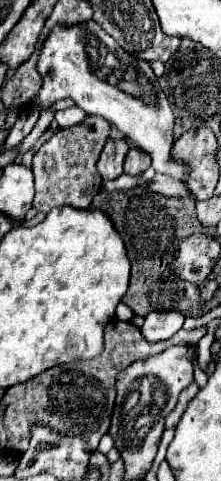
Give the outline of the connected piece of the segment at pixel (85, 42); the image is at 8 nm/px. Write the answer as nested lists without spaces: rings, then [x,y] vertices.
[[[85,20],[71,26],[57,24],[51,28],[43,42],[37,68],[43,86],[31,102],[33,108],[49,108],[61,98],[71,98],[87,114],[101,116],[125,132],[125,138],[151,156],[151,167],[155,172],[179,182],[191,176],[191,168],[183,160],[171,156],[175,116],[169,100],[159,88],[151,64],[129,56],[97,22]]]

